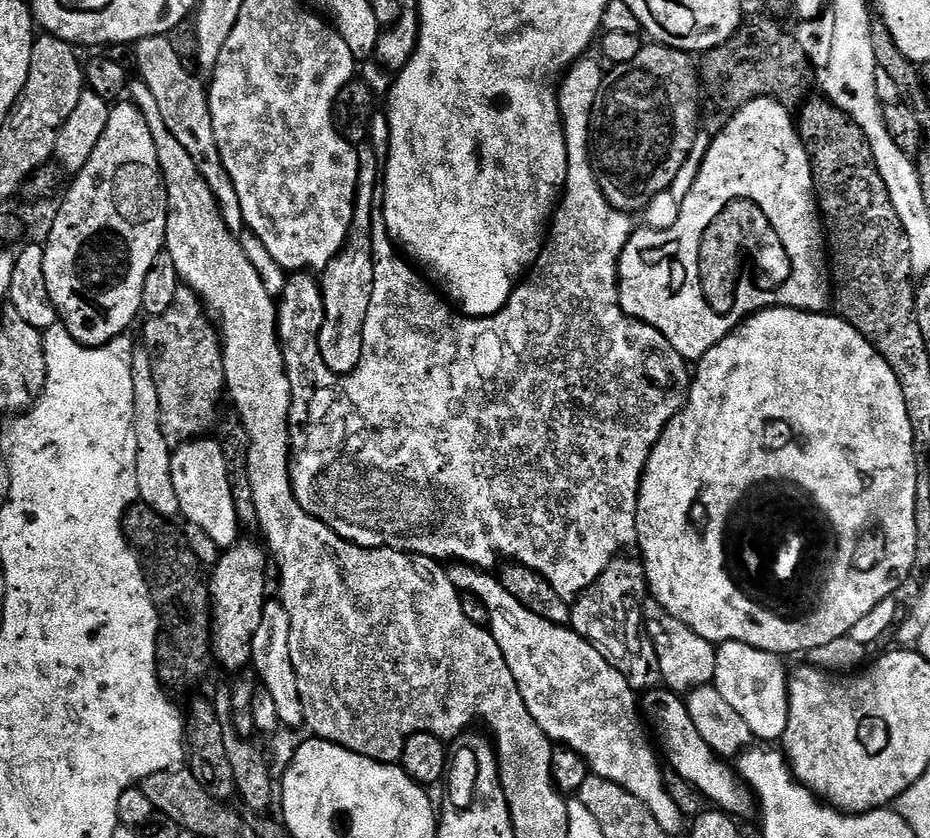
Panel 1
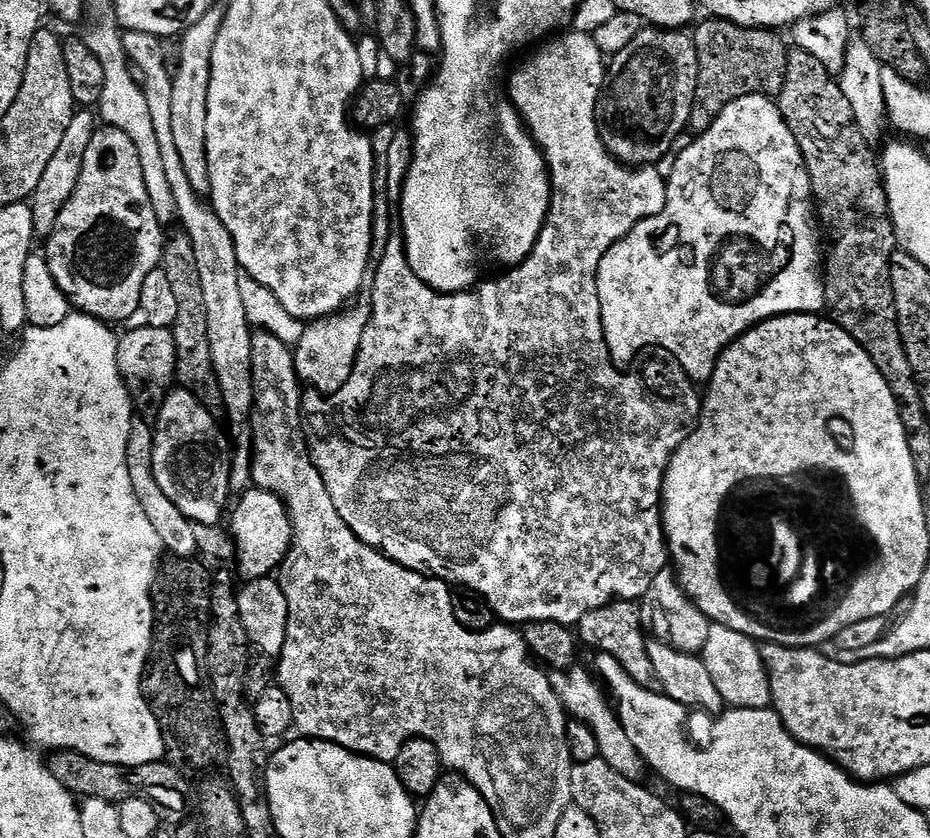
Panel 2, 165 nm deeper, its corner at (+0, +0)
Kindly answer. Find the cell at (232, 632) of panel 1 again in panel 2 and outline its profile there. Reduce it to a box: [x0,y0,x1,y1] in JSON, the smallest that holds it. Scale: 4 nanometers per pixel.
[230,486,292,581]

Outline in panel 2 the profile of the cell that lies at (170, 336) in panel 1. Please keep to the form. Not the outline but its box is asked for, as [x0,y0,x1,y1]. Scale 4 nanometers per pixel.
[116,326,176,422]

